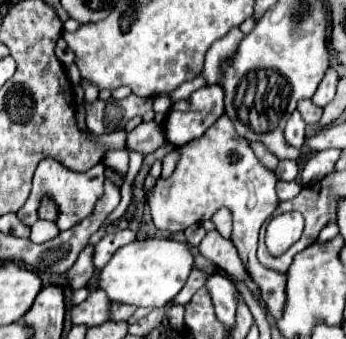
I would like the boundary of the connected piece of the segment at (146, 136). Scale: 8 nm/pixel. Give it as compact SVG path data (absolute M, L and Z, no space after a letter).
M150 121L150 123L140 123L132 133L128 133L126 149L136 149L146 155L146 153L156 151L164 143L166 141L164 141L162 125L158 125L156 121Z

